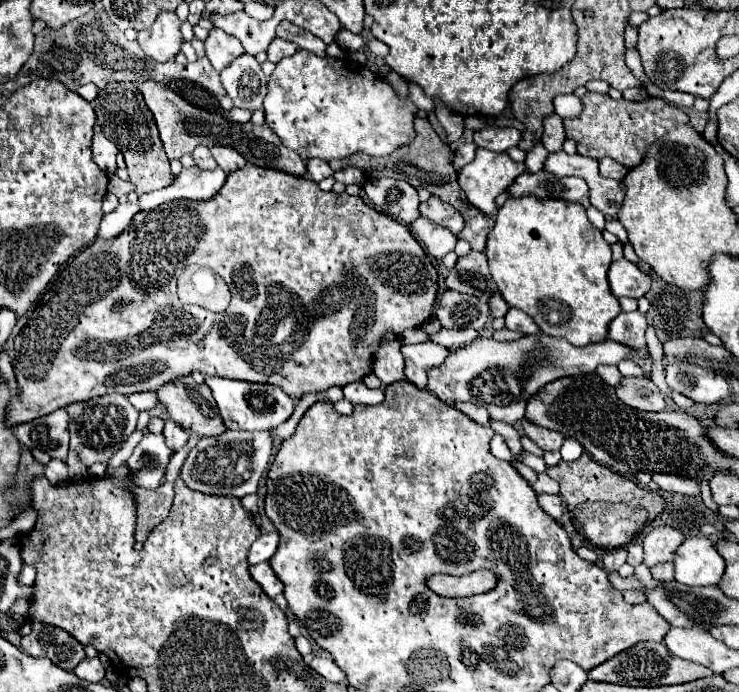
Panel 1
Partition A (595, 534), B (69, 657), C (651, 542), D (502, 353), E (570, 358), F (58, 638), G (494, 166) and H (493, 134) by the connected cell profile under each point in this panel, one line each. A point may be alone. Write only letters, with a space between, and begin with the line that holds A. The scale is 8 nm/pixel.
A
B F
C
D E
G
H

